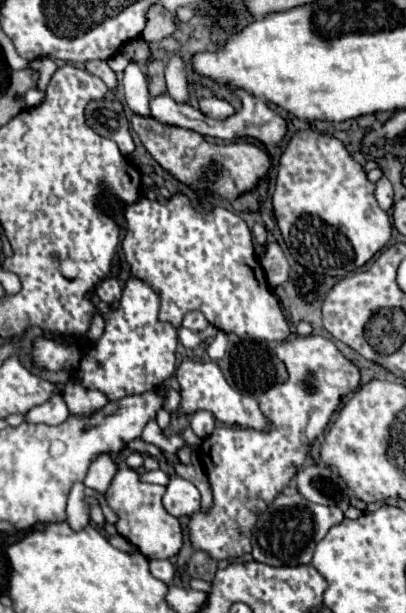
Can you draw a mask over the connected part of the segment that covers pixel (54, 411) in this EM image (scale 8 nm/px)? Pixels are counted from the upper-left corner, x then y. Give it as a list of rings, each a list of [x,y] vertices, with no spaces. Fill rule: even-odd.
[[[54,394],[50,400],[46,400],[44,404],[38,404],[34,408],[30,408],[26,412],[26,422],[42,422],[42,424],[50,424],[50,426],[58,426],[62,424],[66,418],[70,416],[66,404],[64,404],[64,398],[60,394]]]

